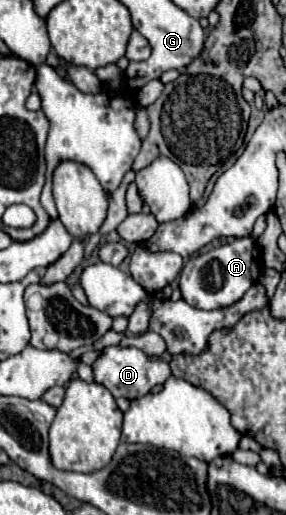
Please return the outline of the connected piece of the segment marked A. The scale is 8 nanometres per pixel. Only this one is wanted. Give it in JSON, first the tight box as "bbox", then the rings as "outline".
{"bbox":[179,237,261,309],"outline":[[[241,237],[233,243],[215,247],[207,253],[193,257],[181,271],[179,289],[183,299],[199,309],[219,309],[229,307],[239,301],[245,291],[257,281],[261,273],[261,251],[253,237]]]}

